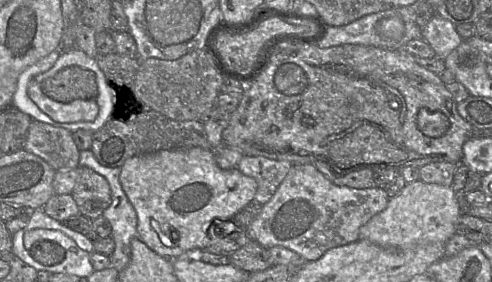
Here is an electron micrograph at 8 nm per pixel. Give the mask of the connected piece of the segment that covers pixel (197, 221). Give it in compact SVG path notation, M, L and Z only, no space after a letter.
M178 147L141 154L127 159L119 175L123 191L137 214L137 236L151 250L171 260L191 249L204 249L214 243L216 222L225 222L254 200L257 182L238 168L222 169L211 148Z

